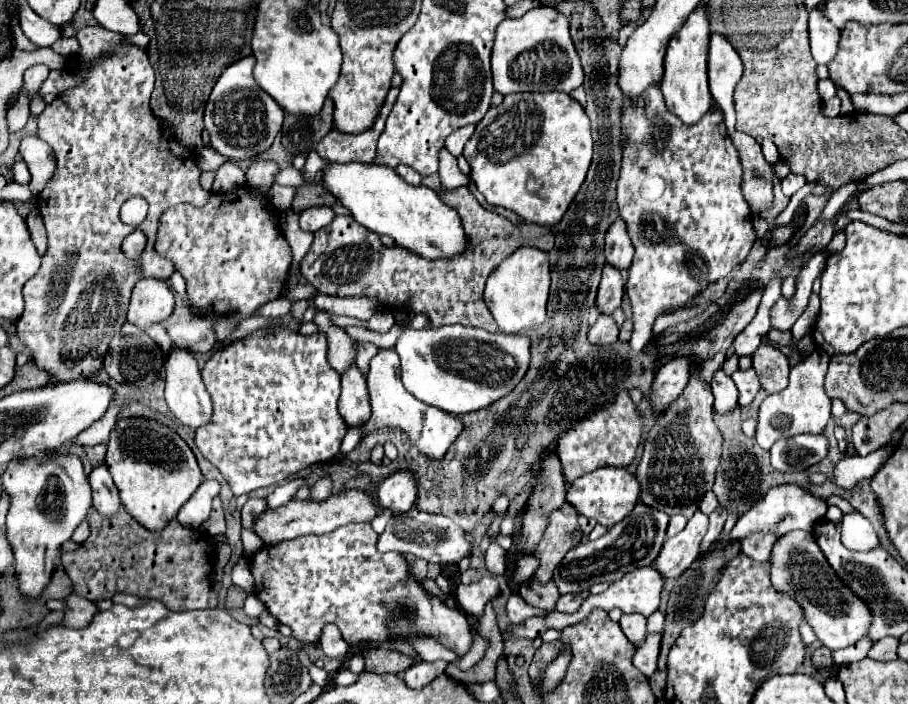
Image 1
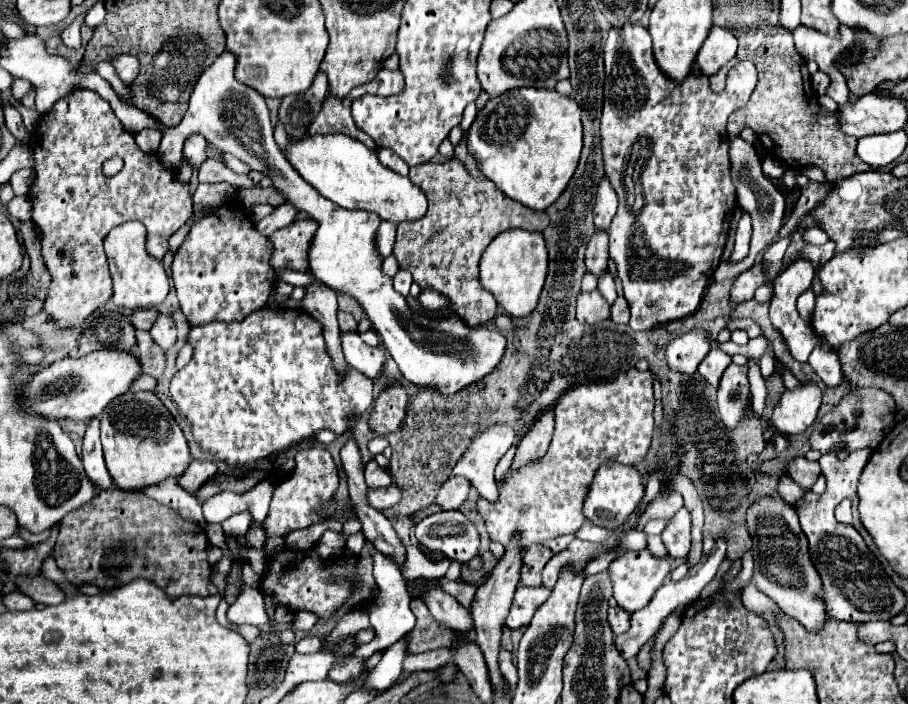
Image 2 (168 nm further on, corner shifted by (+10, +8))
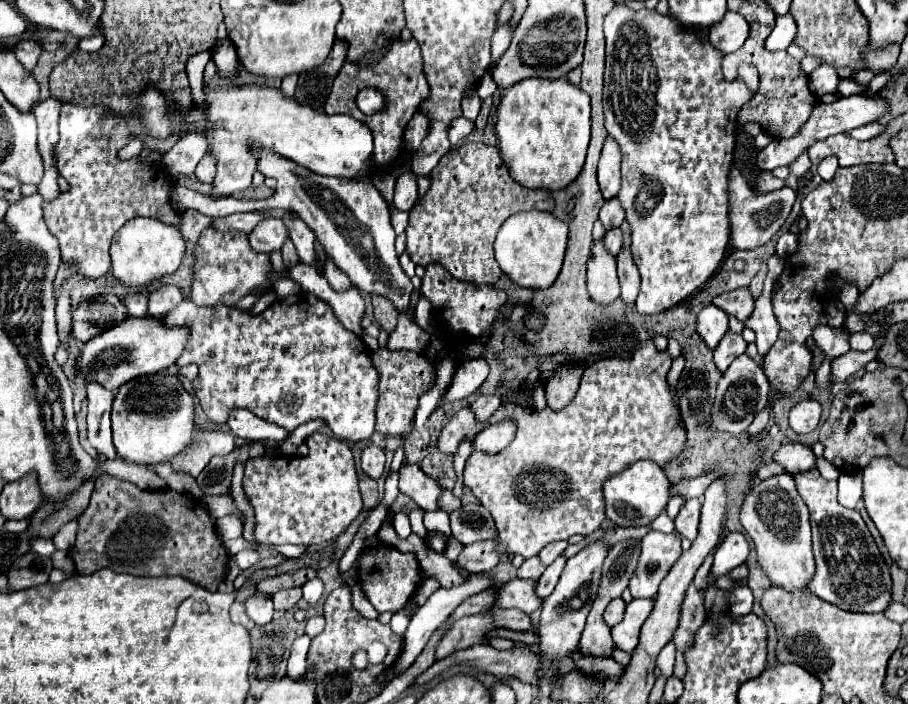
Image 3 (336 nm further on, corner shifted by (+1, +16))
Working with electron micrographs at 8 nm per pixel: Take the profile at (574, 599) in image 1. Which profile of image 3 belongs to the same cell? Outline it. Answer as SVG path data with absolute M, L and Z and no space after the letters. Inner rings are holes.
M514 578L498 590L500 608L518 608L526 614L532 614L542 606L540 596L536 594L536 580L520 580Z

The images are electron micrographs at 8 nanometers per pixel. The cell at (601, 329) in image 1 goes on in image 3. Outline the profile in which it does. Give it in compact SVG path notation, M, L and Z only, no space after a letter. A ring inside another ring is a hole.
M604 242L592 244L592 254L588 260L588 294L596 304L612 304L620 296L620 284L616 276L616 260L604 248Z

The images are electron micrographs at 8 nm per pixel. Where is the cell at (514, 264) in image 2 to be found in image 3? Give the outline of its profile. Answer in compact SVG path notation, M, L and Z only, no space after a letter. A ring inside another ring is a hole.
M530 210L514 214L502 224L496 236L494 244L496 262L514 284L528 290L546 290L558 278L566 252L566 238L568 238L568 226L550 212Z

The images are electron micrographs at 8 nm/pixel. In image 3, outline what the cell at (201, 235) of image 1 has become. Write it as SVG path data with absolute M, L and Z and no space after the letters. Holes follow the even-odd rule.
M212 226L204 228L198 240L198 246L194 250L194 262L192 262L192 292L190 298L194 304L204 308L214 308L218 304L224 304L228 308L236 308L236 304L248 296L248 294L260 294L272 288L272 262L270 254L266 252L254 252L248 234L240 230L228 230L220 232Z

